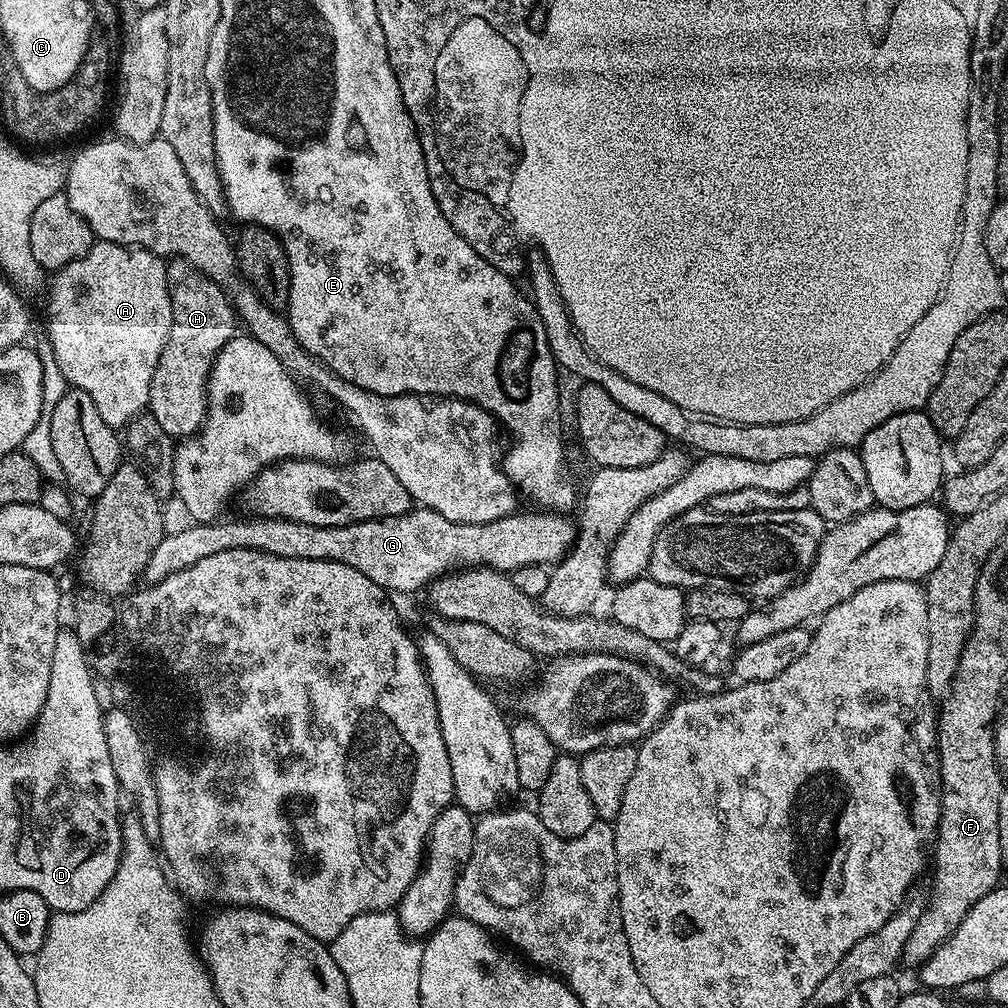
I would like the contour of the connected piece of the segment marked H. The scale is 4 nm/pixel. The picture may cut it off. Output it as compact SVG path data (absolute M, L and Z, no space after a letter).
M185 260L167 261L173 322L150 381L147 407L167 436L195 436L208 413L208 375L217 354L238 332L238 317L224 291Z

